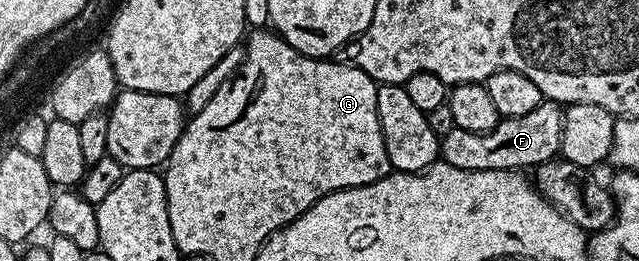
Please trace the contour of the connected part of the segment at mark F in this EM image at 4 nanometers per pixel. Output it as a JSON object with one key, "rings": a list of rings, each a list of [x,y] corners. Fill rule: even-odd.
{"rings":[[[544,100],[530,114],[505,116],[494,126],[494,130],[474,134],[470,130],[453,128],[440,137],[439,159],[449,169],[457,172],[485,172],[486,170],[534,170],[547,160],[557,159],[562,142],[564,114],[561,105],[553,100]]]}

